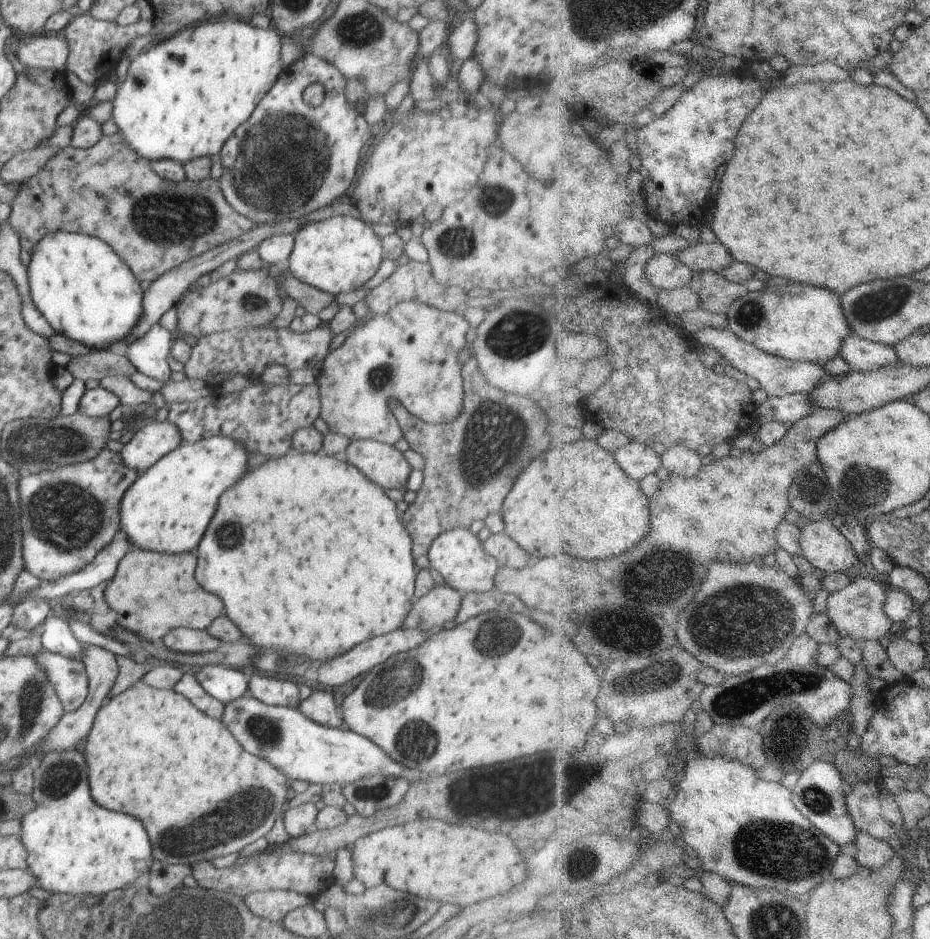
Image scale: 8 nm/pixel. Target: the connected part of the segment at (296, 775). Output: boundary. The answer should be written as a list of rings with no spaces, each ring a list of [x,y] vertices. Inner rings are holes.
[[[244,694],[239,699],[234,699],[224,705],[220,720],[226,728],[229,728],[244,750],[266,759],[274,768],[282,771],[289,780],[306,781],[310,784],[322,784],[322,786],[332,784],[348,786],[368,775],[386,775],[398,778],[406,776],[405,779],[410,784],[418,780],[418,772],[410,772],[408,768],[400,766],[369,738],[356,734],[350,729],[340,730],[340,728],[319,725],[303,716],[297,708],[267,705],[248,694]]]

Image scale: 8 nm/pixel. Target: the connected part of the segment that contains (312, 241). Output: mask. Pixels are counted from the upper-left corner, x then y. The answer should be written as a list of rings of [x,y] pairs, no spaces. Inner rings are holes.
[[[332,216],[323,222],[308,222],[296,232],[295,243],[285,265],[288,272],[314,288],[333,295],[360,290],[376,274],[384,256],[380,237],[363,220]]]

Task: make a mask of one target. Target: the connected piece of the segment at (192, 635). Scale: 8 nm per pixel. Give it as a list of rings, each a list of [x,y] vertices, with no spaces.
[[[178,627],[169,630],[162,638],[166,649],[177,653],[205,653],[214,649],[220,641],[208,634],[205,629],[189,629],[188,627]]]

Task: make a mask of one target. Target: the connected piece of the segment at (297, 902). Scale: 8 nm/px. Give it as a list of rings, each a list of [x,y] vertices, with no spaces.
[[[293,890],[264,891],[249,894],[244,898],[246,906],[257,916],[277,923],[288,912],[300,907],[313,906],[312,900]]]

